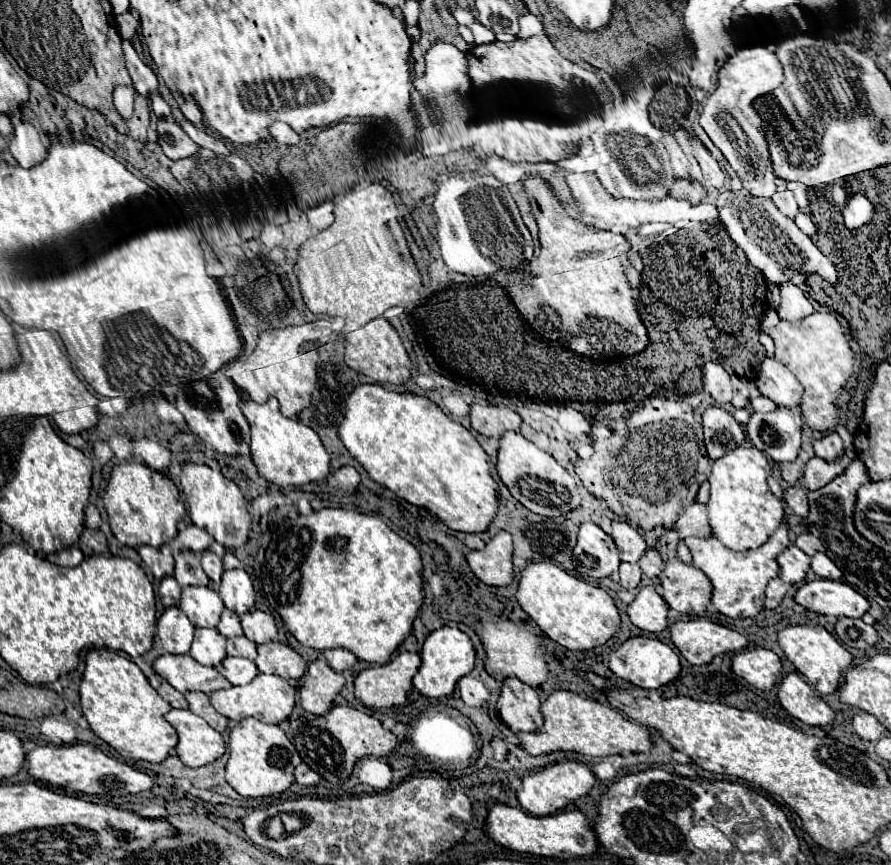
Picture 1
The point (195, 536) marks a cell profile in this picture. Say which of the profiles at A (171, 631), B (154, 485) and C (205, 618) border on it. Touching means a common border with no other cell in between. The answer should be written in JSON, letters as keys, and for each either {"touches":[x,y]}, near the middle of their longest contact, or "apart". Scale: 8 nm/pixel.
{"A":"apart","B":{"touches":[175,536]},"C":"apart"}

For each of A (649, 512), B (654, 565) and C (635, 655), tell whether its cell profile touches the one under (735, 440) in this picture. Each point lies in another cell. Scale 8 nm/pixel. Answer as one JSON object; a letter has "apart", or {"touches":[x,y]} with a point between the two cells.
{"A":{"touches":[703,441]},"B":"apart","C":"apart"}

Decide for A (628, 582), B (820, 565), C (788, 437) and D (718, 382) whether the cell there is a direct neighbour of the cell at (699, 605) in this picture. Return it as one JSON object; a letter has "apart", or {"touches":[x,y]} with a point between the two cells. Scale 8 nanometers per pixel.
{"A":"apart","B":"apart","C":"apart","D":"apart"}

